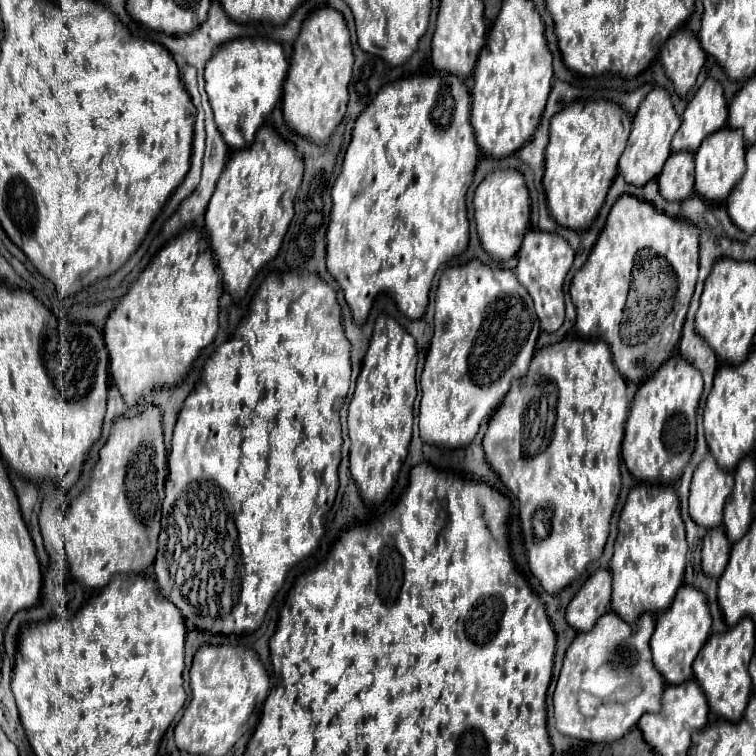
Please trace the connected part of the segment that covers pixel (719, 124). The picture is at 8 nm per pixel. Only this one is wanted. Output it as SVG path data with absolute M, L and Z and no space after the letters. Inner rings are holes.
M706 79L682 115L682 125L672 141L672 151L698 151L702 139L722 129L726 119L728 105L722 85L714 79Z

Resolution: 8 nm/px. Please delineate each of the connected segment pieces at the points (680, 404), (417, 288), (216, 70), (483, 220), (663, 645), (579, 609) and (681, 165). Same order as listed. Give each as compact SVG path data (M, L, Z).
M672 355L640 385L630 407L622 443L622 459L636 479L658 485L674 485L680 479L696 445L696 409L702 387L700 371L680 355Z
M414 75L382 87L374 103L356 119L352 143L332 191L328 227L328 271L344 289L352 319L364 325L380 293L388 293L398 309L418 321L428 307L436 271L468 247L466 193L480 157L470 125L470 93L458 75Z
M234 39L224 43L214 59L206 65L206 93L214 109L214 121L222 139L232 151L240 151L254 143L258 127L272 113L282 97L282 85L288 73L288 61L280 43L272 39Z
M516 169L488 173L474 193L474 217L482 249L496 261L514 257L530 227L530 195L522 173Z
M682 585L676 593L672 607L658 617L656 631L650 641L654 667L658 667L658 671L662 673L668 685L678 685L692 677L692 663L698 651L708 641L710 627L712 627L712 615L710 615L710 609L706 607L706 597L694 591L694 587Z
M596 571L574 595L566 609L566 621L576 631L590 631L610 605L610 571Z
M670 155L662 175L658 175L660 195L666 201L684 201L694 193L694 159L692 155Z

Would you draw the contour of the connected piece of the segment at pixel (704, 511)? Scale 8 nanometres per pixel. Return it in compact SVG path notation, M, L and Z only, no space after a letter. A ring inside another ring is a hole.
M708 453L698 465L690 485L690 517L694 523L714 529L722 525L726 499L734 487L734 475L722 471L714 457Z

